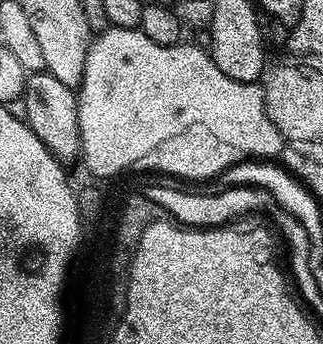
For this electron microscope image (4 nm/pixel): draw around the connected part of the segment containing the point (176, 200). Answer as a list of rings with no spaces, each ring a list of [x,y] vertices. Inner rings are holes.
[[[153,186],[149,190],[151,200],[163,207],[180,225],[194,228],[220,227],[232,223],[233,219],[247,212],[269,212],[275,220],[277,230],[285,242],[286,253],[295,252],[295,248],[303,248],[303,233],[305,228],[297,218],[280,207],[271,194],[259,188],[227,188],[221,194],[199,195],[194,190],[179,190],[177,186],[159,188]]]

